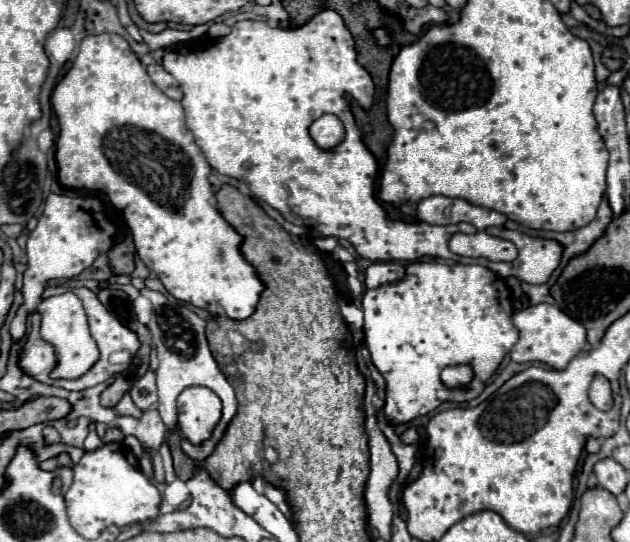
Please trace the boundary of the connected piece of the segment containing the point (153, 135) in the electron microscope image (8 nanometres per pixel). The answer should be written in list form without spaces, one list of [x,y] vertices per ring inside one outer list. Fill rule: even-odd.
[[[114,33],[84,37],[78,57],[52,93],[52,107],[60,121],[60,137],[56,143],[60,183],[74,189],[104,191],[110,203],[122,211],[140,259],[178,301],[192,303],[200,309],[220,307],[230,319],[250,317],[264,287],[252,265],[240,255],[242,237],[226,223],[214,205],[214,189],[208,181],[210,165],[194,143],[192,133],[188,133],[180,101],[162,95],[162,91],[154,87],[154,81],[126,39]]]

